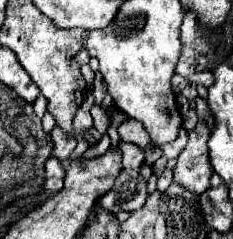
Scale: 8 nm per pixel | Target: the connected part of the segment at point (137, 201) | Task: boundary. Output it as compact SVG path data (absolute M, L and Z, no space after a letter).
M122 143L124 153L124 167L122 173L116 177L112 189L98 201L98 207L118 213L118 211L136 211L144 205L146 193L146 179L140 175L140 167L144 163L144 151L132 143Z

